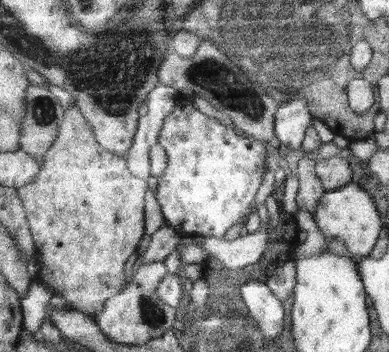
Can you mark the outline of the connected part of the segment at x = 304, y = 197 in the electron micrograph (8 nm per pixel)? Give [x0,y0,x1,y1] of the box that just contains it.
[296,154,327,216]

